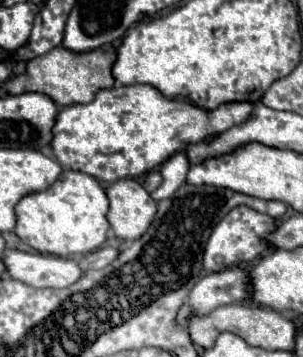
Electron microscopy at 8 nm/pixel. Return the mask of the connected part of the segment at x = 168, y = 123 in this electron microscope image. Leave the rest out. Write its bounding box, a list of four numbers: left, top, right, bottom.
[50,85,252,183]

